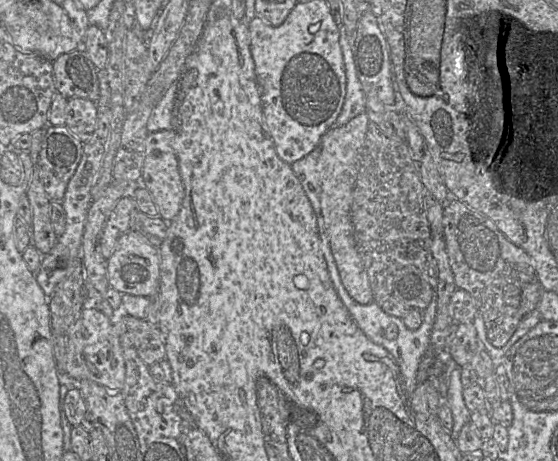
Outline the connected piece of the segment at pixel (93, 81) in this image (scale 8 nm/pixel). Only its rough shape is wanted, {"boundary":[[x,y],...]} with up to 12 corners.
{"boundary":[[81,48],[53,61],[57,91],[96,103],[98,68]]}

